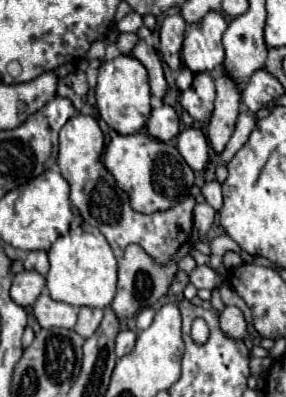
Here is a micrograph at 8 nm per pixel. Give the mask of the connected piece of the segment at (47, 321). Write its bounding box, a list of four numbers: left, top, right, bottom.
[33,292,77,328]

